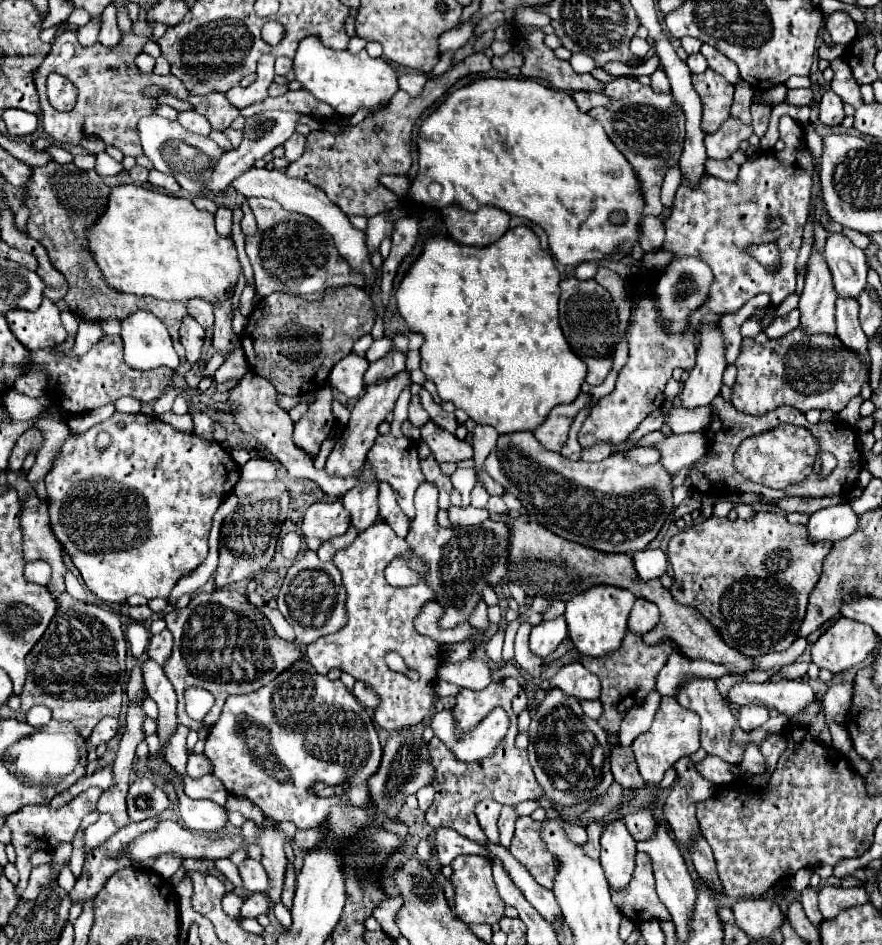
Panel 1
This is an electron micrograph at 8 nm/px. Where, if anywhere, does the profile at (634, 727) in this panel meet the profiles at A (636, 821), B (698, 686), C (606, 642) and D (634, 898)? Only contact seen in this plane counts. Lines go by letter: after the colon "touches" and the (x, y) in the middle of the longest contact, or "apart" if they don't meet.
A: apart
B: apart
C: apart
D: apart

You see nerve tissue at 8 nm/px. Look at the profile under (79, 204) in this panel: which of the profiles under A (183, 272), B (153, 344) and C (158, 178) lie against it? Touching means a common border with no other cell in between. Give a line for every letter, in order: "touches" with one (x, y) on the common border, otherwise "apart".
A: touches (102, 273)
B: touches (155, 315)
C: apart

